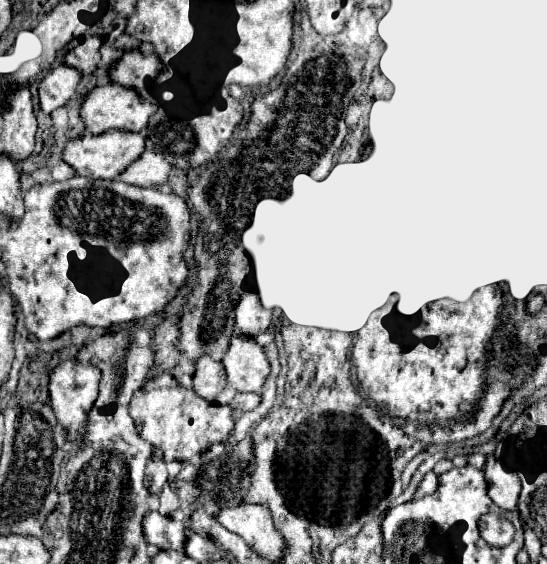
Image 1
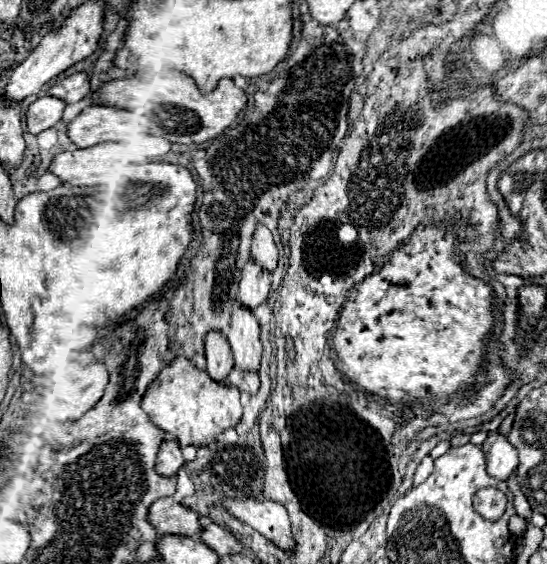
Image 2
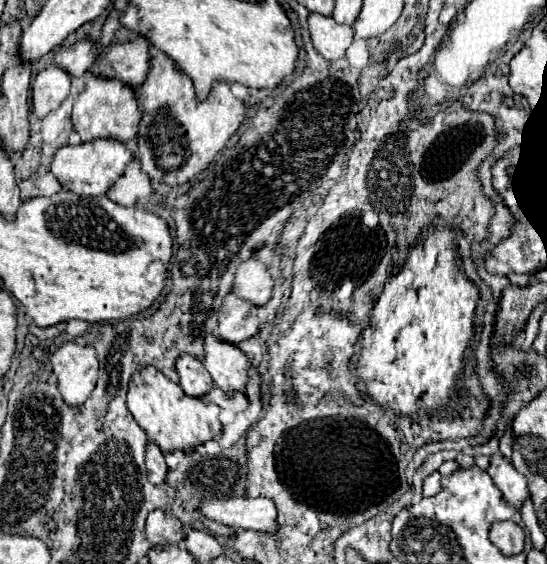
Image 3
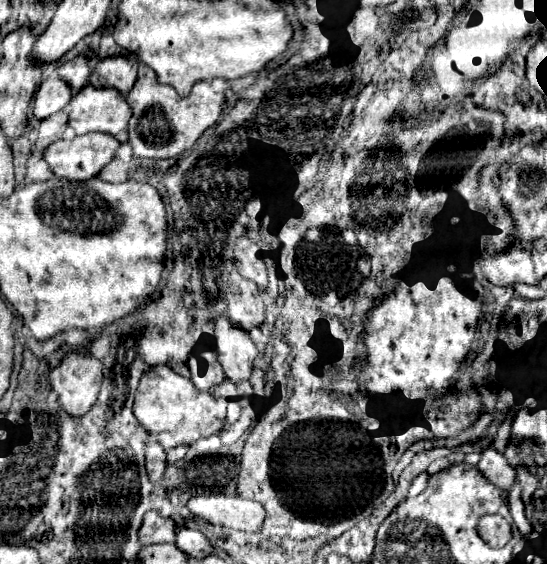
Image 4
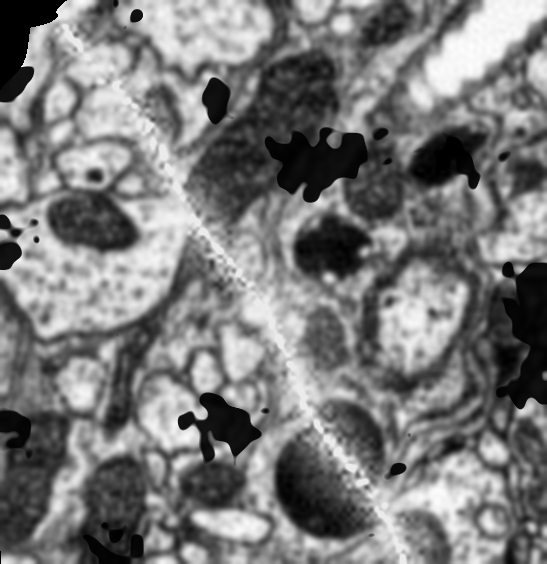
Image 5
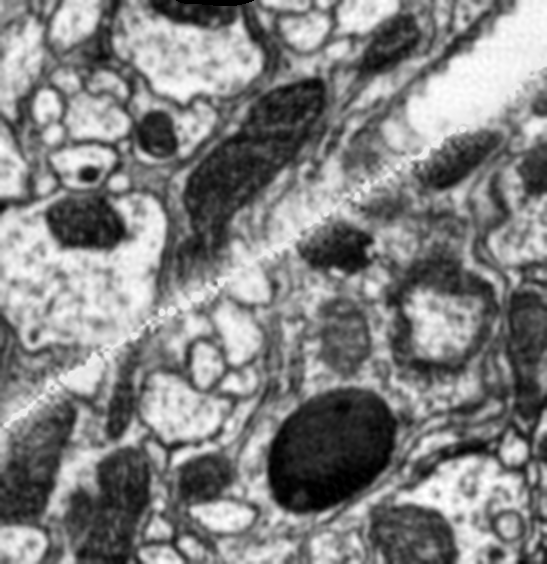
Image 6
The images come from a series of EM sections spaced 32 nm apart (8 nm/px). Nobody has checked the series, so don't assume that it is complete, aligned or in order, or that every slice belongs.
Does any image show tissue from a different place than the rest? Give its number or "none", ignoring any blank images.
none

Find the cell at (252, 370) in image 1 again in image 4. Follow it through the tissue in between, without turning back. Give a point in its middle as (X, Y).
(237, 354)

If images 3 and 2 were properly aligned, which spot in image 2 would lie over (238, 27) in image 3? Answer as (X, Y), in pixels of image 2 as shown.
(235, 24)

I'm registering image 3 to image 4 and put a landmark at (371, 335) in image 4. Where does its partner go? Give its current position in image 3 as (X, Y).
(376, 330)

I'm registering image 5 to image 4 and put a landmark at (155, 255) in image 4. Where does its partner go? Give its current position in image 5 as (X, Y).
(173, 272)

